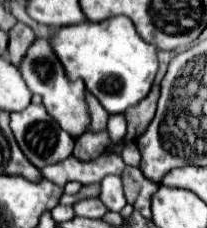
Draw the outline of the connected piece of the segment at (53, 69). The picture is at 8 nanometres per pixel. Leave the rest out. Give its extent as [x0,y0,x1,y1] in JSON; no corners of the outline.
[19,39,89,137]

